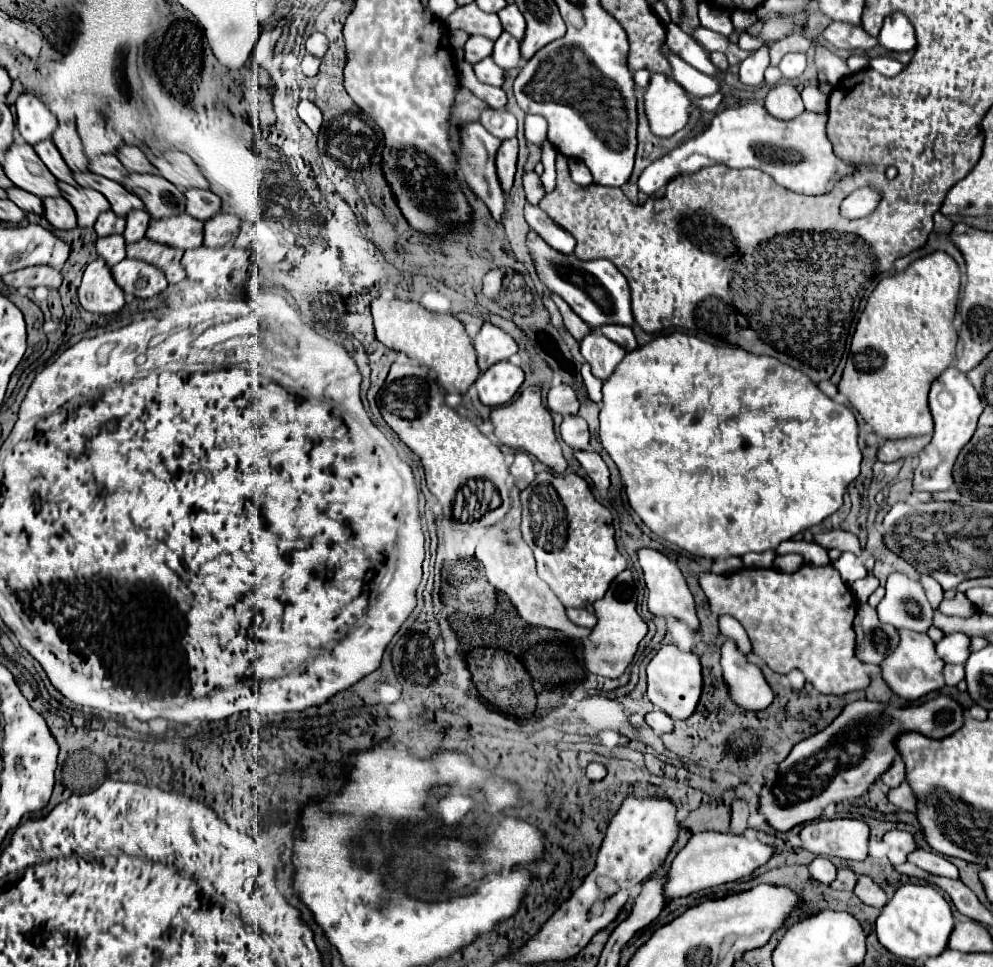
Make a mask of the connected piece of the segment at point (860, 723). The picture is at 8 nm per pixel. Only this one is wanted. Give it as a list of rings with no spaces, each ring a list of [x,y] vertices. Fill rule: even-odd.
[[[937,697],[923,705],[909,705],[903,709],[867,699],[853,701],[845,705],[839,717],[823,731],[795,745],[791,753],[803,753],[803,761],[783,761],[779,765],[779,769],[785,767],[785,771],[779,771],[773,785],[763,787],[759,809],[777,831],[789,831],[795,825],[815,821],[827,805],[855,801],[869,791],[899,755],[895,741],[901,733],[915,731],[925,737],[943,739],[961,729],[961,725],[963,709],[951,697]]]

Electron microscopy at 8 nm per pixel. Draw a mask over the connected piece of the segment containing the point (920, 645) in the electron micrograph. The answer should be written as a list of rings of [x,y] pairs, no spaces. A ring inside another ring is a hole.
[[[901,629],[899,635],[901,635],[901,641],[899,641],[895,653],[891,657],[887,657],[881,665],[883,679],[887,681],[891,691],[895,695],[899,695],[901,699],[915,701],[915,699],[919,699],[919,697],[923,697],[931,691],[941,689],[945,685],[943,683],[943,673],[941,673],[945,663],[937,657],[935,643],[929,639],[929,635],[915,633],[915,631],[909,631],[909,629]]]

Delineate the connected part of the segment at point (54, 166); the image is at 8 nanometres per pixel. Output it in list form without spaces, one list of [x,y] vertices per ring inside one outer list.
[[[51,139],[37,143],[37,145],[35,145],[35,153],[39,155],[39,159],[47,165],[47,169],[49,169],[59,181],[65,181],[65,183],[77,185],[77,183],[73,181],[73,173],[71,173],[71,169],[69,169],[67,163],[63,161],[59,149],[53,145]]]

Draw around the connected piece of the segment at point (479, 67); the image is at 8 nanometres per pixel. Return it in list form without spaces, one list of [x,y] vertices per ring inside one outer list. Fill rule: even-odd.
[[[487,57],[487,59],[479,61],[477,65],[473,65],[473,71],[475,71],[475,75],[481,83],[497,85],[497,87],[503,85],[503,71],[501,71],[501,67],[495,65],[495,61],[491,57]]]

